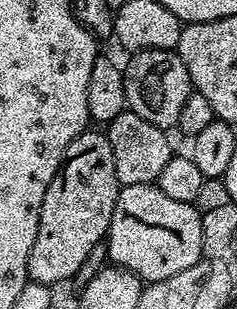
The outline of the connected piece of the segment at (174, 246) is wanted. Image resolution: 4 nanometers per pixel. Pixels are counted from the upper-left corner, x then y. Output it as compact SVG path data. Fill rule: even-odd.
M154 184L121 186L106 235L107 261L136 274L144 284L178 276L204 254L200 216L193 203L174 200Z

